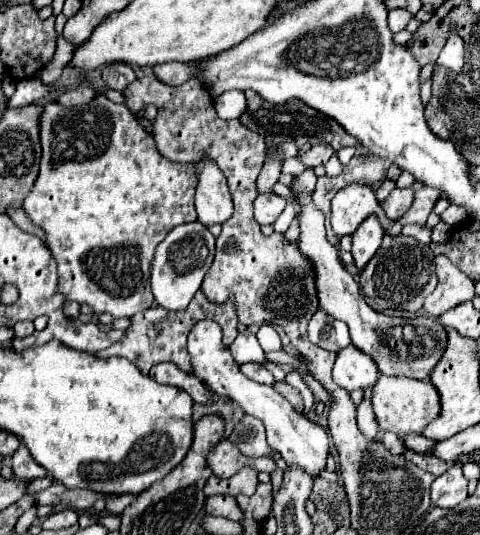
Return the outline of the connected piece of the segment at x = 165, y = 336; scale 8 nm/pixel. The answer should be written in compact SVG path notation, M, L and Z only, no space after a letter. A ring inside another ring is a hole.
M203 291L195 293L195 297L191 299L191 305L179 313L171 313L159 305L153 305L151 309L147 311L141 311L141 313L135 313L131 317L131 325L127 327L125 331L125 337L119 339L115 345L95 353L97 357L101 359L107 359L107 357L125 357L129 359L133 365L137 365L143 373L149 373L149 369L157 363L163 363L163 361L171 361L175 365L179 365L183 371L191 371L191 361L189 361L189 353L185 349L185 343L187 343L187 333L191 331L191 327L199 321L199 319L215 319L221 329L223 329L223 343L225 345L231 345L237 337L237 311L235 311L235 303L229 299L225 301L223 305L213 305L207 301L207 297L203 297Z

